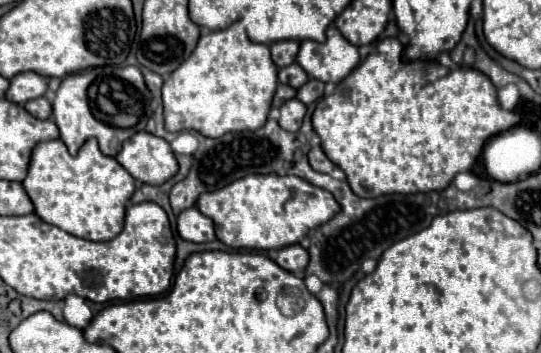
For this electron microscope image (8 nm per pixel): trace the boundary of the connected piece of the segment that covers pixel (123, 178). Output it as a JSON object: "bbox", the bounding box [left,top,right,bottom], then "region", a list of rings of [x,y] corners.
{"bbox":[22,139,134,241],"region":[[[52,139],[52,141],[42,141],[34,147],[32,157],[30,157],[30,165],[28,165],[28,175],[22,181],[24,191],[28,193],[30,201],[34,203],[34,213],[50,223],[56,225],[64,231],[68,231],[74,237],[82,237],[88,241],[110,241],[114,239],[124,225],[124,209],[128,199],[134,193],[134,179],[132,175],[114,159],[108,155],[102,155],[98,149],[98,141],[96,139],[88,139],[76,157],[72,157],[66,151],[66,145],[62,145],[60,139]]]}

